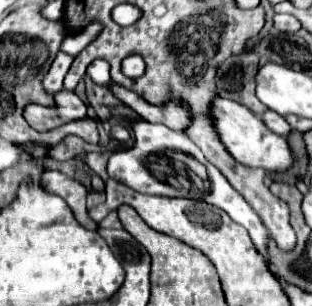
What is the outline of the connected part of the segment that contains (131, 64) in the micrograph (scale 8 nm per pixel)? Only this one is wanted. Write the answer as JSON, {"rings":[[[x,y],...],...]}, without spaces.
{"rings":[[[131,56],[131,58],[127,58],[125,60],[125,66],[123,66],[123,72],[127,74],[127,76],[131,76],[131,78],[139,78],[141,74],[143,74],[143,68],[145,66],[145,62],[143,62],[143,58],[141,56]]]}

